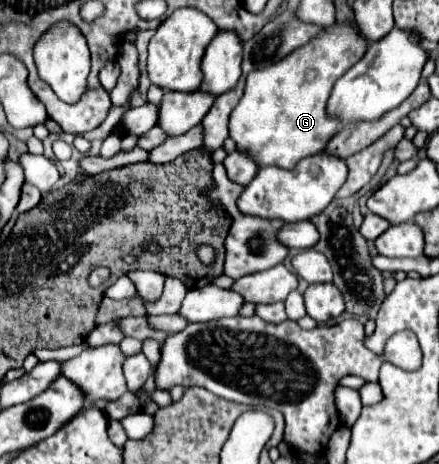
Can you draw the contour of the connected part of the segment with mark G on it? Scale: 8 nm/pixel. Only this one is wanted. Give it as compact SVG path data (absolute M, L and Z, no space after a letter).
M335 22L273 66L253 70L247 76L243 98L229 120L229 136L237 142L237 148L247 150L259 166L279 166L285 170L293 170L299 160L323 152L329 136L341 128L339 120L325 110L331 88L363 58L367 46L357 26Z

